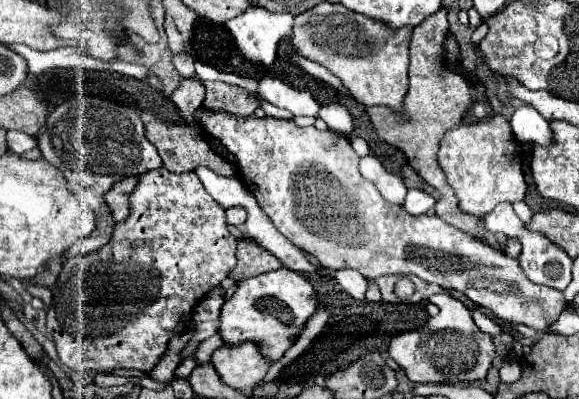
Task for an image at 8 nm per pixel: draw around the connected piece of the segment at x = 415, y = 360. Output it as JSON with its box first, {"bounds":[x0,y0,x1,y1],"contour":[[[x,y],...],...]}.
{"bounds":[388,293,494,383],"contour":[[[448,293],[436,295],[436,306],[439,313],[426,323],[426,335],[424,329],[418,329],[392,337],[388,355],[414,383],[462,383],[484,379],[494,359],[492,337],[476,331],[478,327],[474,325],[468,307]]]}

